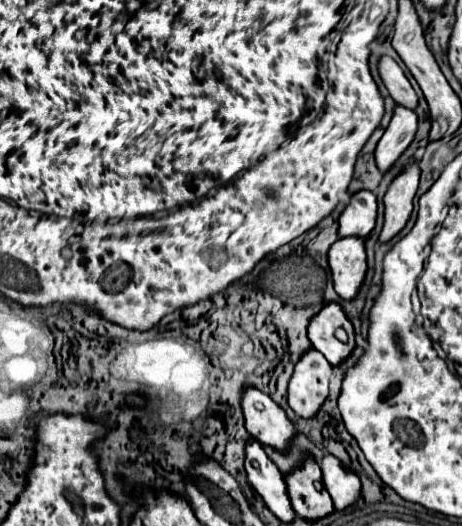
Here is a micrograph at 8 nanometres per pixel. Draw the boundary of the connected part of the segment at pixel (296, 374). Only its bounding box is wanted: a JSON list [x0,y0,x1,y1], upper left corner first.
[289,348,333,418]

